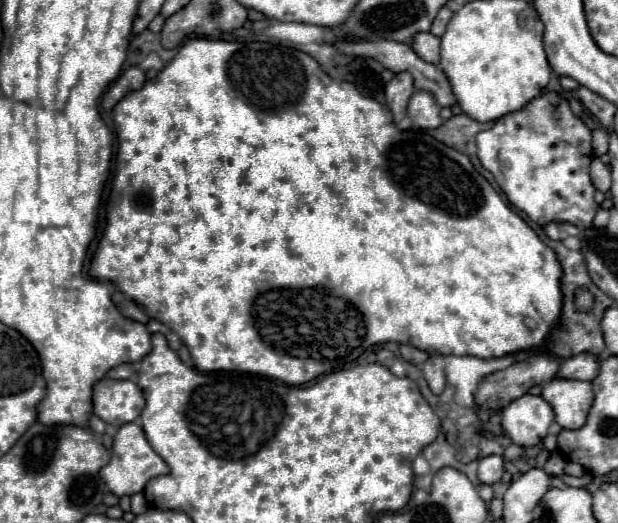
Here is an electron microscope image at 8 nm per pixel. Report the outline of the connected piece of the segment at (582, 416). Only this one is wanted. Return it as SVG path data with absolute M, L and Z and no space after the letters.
M553 378L543 386L541 394L555 412L555 422L565 430L577 430L587 422L587 410L591 408L593 390L583 380Z

